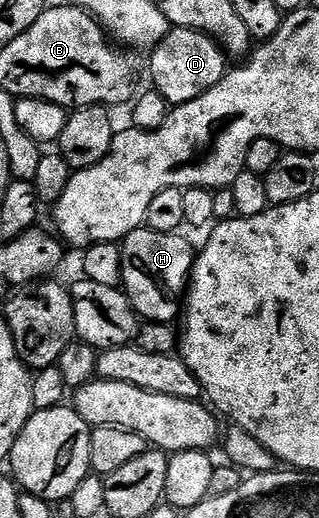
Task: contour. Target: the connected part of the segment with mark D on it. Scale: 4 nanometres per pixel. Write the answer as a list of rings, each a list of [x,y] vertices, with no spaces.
[[[170,27],[169,32],[152,49],[149,60],[149,76],[153,79],[152,87],[171,106],[186,104],[199,98],[211,86],[220,84],[227,71],[227,57],[220,44],[204,32],[190,28]]]

